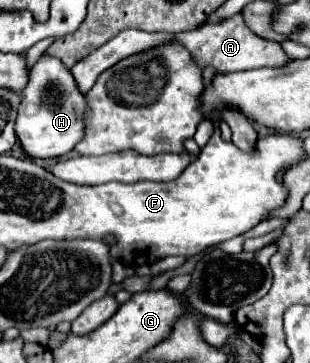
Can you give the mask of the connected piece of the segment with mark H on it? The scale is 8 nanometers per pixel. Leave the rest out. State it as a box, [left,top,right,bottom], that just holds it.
[16,53,86,159]

